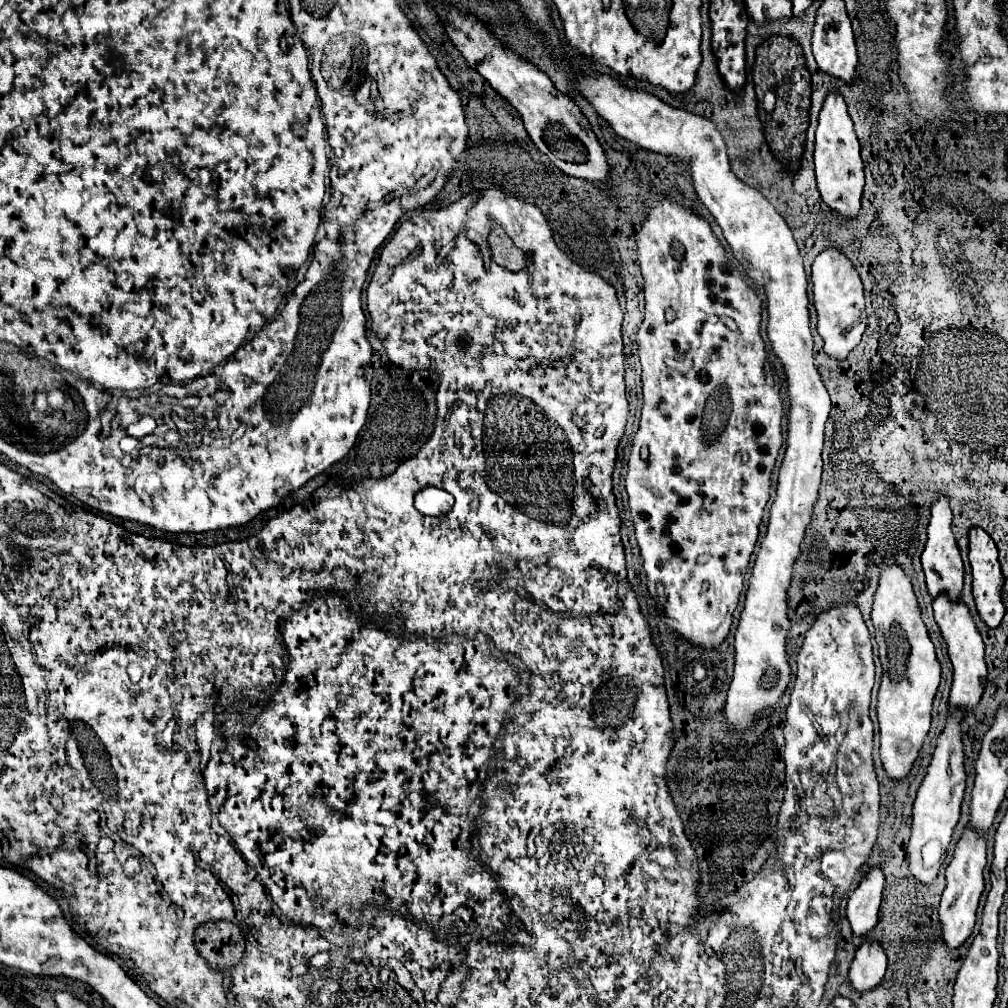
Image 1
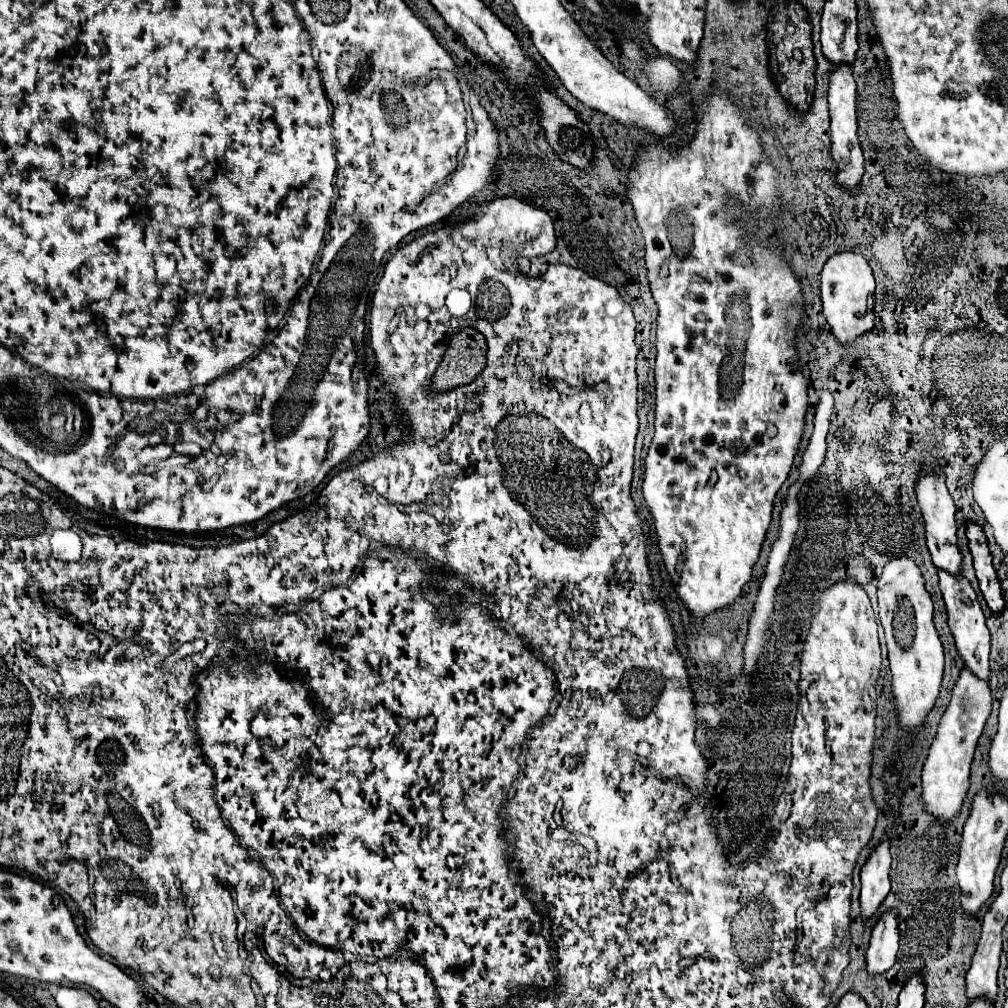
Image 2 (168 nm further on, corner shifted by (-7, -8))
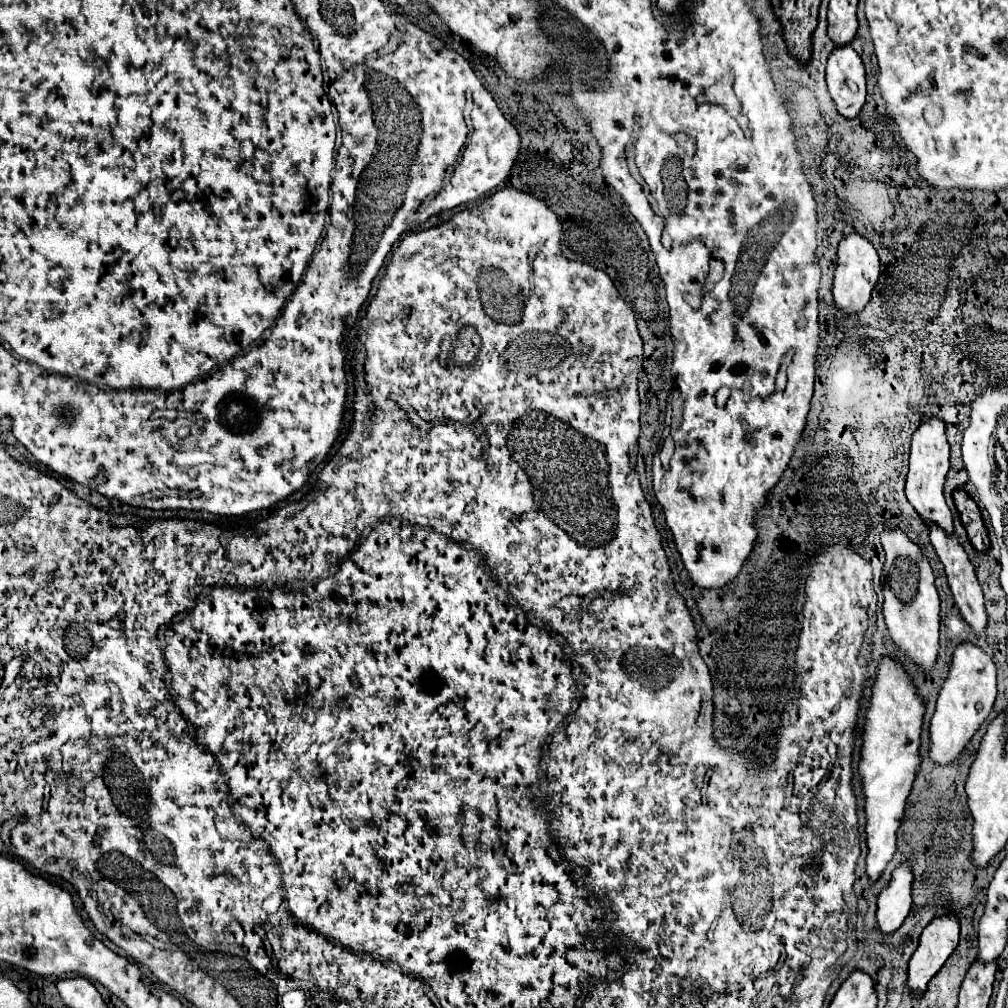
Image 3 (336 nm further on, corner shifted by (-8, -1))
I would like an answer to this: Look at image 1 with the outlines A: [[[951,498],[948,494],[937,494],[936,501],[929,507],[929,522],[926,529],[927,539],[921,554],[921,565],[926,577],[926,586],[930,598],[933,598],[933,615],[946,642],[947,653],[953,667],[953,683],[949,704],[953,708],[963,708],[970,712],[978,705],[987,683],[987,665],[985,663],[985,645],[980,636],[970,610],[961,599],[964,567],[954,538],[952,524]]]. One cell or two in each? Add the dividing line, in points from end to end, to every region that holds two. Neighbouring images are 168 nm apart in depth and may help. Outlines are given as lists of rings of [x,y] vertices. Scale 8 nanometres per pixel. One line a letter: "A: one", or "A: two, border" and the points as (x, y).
A: two, border (933, 598), (943, 591), (953, 600), (960, 598)

